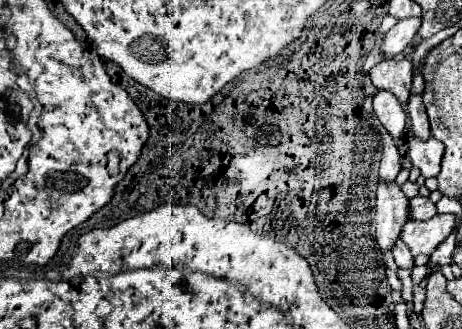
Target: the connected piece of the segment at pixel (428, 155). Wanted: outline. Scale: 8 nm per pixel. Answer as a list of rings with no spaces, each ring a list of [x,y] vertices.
[[[413,138],[409,142],[411,162],[413,162],[413,166],[417,166],[421,170],[423,178],[439,174],[439,164],[441,164],[443,150],[445,150],[443,144],[435,138],[429,138],[425,142],[419,140],[419,138]]]

